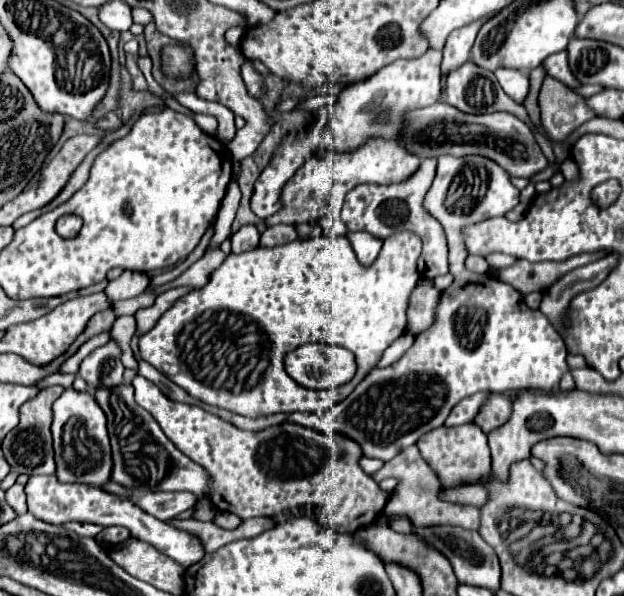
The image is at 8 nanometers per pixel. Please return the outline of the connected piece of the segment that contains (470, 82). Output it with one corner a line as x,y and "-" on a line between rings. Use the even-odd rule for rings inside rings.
465,62
463,66
459,66
457,70
453,70
449,76
447,76
447,82
445,82
445,90
441,92
441,100
455,106
457,110
461,112
467,112
467,114
487,114
487,112
497,112
497,110
505,110
505,112
511,112
515,114
519,120
525,120
529,126
531,126
531,132
533,132
536,142
539,144
543,154
548,158
549,165
555,163
555,156
552,149
551,141
544,136
542,136
535,128
535,124
531,122
527,110
513,102
505,92
503,88
499,86
497,78
493,76
493,72
489,70
483,70
479,66
475,66
473,62

